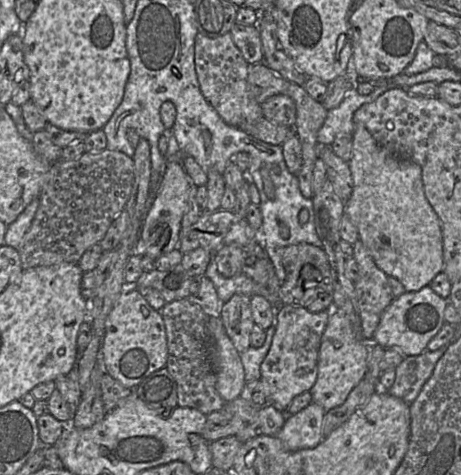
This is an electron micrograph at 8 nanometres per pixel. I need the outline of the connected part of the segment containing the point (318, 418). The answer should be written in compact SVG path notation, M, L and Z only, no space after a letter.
M311 402L300 412L287 415L276 437L291 451L312 449L323 440L323 419L326 411Z

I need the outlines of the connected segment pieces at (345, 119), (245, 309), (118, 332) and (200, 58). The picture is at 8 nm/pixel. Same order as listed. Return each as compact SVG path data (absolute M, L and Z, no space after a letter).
M390 83L375 87L369 95L361 95L355 88L349 89L341 103L328 110L327 117L317 134L319 145L330 146L336 137L352 135L355 111L362 105L374 101L388 89L391 89Z
M235 294L223 304L221 311L227 335L240 354L251 346L250 336L255 325L250 299L247 295Z
M127 288L115 302L106 319L100 351L105 373L129 389L135 389L146 377L165 368L168 348L163 317L137 289Z
M199 32L194 46L195 71L201 93L223 121L238 128L242 123L253 123L264 117L261 104L254 99L247 81L249 64L235 45L232 34L209 38Z

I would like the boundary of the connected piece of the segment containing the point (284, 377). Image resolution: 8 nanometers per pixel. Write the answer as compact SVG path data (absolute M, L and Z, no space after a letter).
M281 305L277 310L277 324L271 347L263 360L260 371L266 385L269 403L276 409L286 412L292 400L309 392L314 386L318 373L318 356L331 310L310 312L301 305Z

